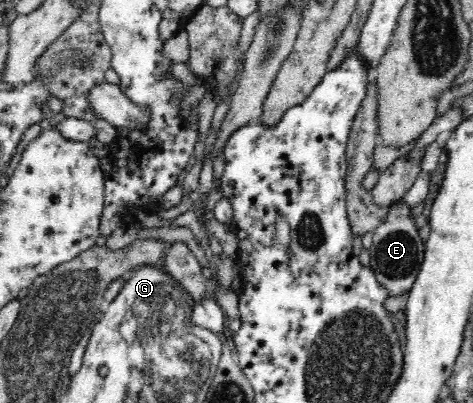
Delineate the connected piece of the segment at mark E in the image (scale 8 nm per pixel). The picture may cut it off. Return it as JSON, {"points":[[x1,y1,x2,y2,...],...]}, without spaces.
{"points":[[395,202,389,217,374,229,370,252,370,266,379,284,390,291,390,297,409,293,419,273,425,246,412,216,412,209,404,203]]}

